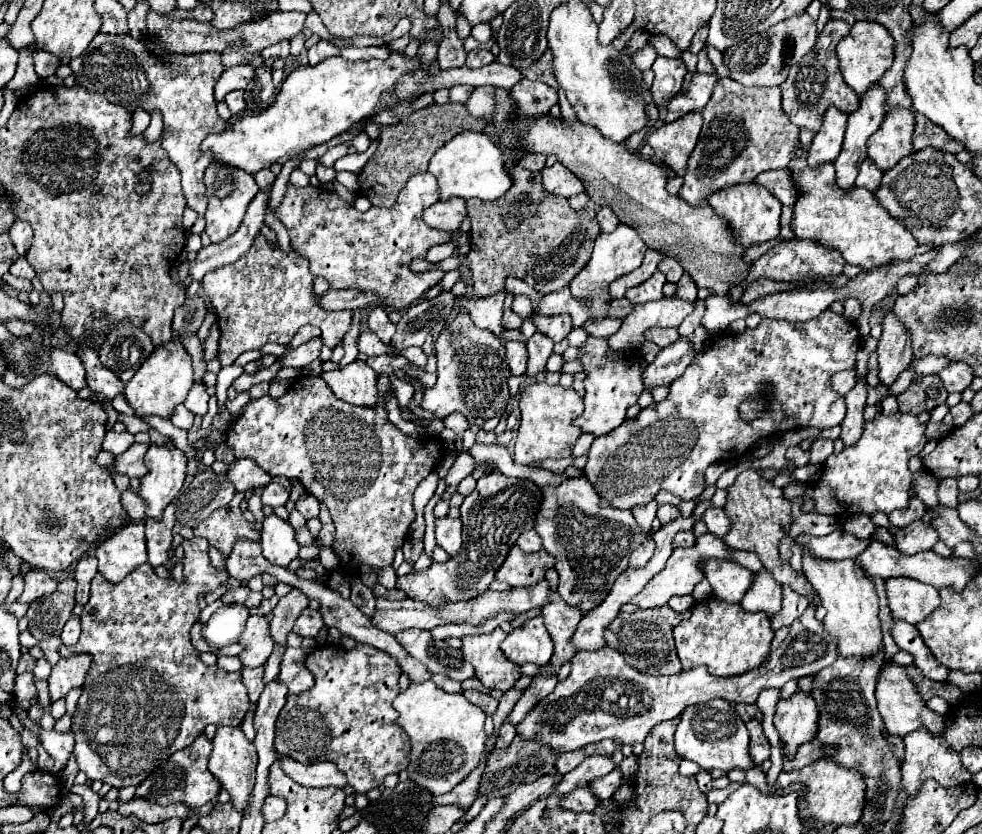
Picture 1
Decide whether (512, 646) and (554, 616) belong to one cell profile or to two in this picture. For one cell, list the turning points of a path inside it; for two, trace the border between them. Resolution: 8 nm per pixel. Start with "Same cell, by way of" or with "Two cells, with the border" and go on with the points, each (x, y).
Two cells, with the border (541, 616), (543, 616), (545, 627), (554, 643), (554, 653), (548, 666)

